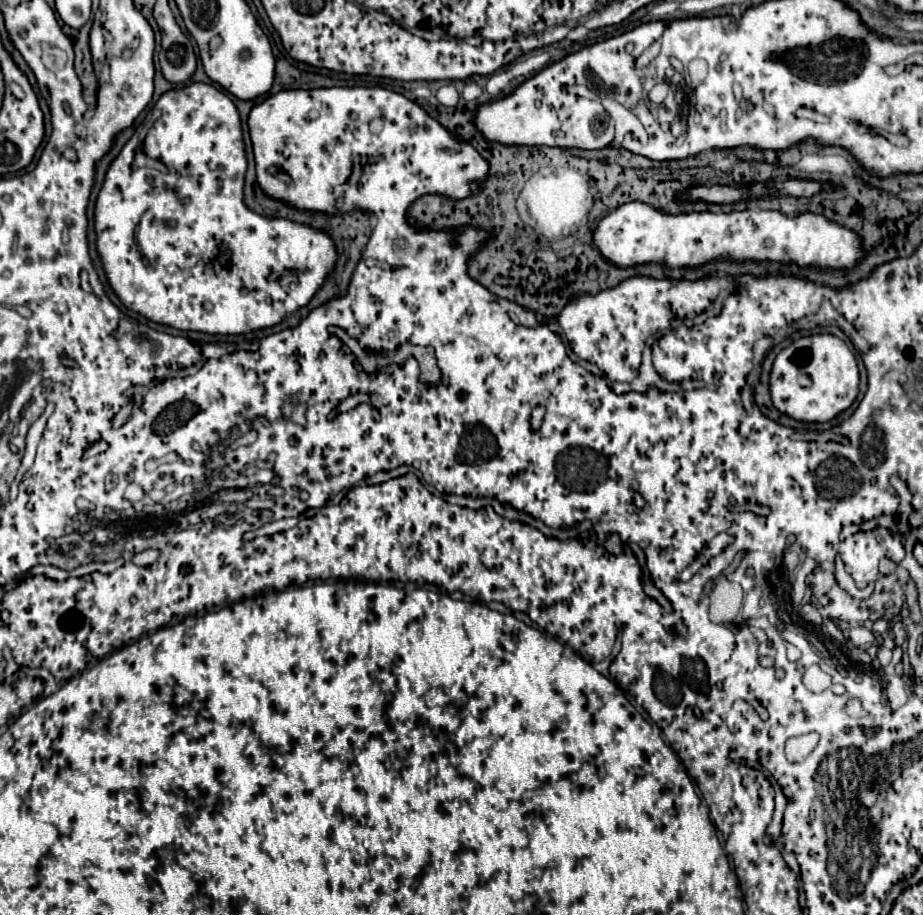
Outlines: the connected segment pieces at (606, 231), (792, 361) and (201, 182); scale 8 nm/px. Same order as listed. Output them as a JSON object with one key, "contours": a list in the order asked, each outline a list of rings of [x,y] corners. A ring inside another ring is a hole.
{"contours":[[[[633,201],[617,207],[601,219],[595,229],[593,244],[613,265],[631,267],[647,261],[667,263],[678,269],[685,265],[703,265],[711,259],[731,257],[735,261],[795,261],[801,267],[813,265],[819,269],[853,267],[863,255],[861,239],[823,215],[803,213],[797,217],[785,217],[779,211],[733,211],[733,213],[689,213],[667,215],[645,203]]],[[[829,333],[795,339],[775,357],[769,375],[769,393],[773,405],[797,421],[831,421],[835,415],[845,411],[859,393],[859,369],[855,355],[839,337]]],[[[189,83],[183,87],[175,87],[175,89],[165,91],[157,99],[155,109],[161,111],[161,118],[149,130],[141,150],[152,158],[165,157],[163,163],[167,165],[167,171],[163,173],[159,169],[153,169],[153,167],[131,167],[133,147],[127,145],[111,161],[111,165],[105,173],[105,181],[103,181],[101,191],[97,195],[97,201],[95,201],[95,235],[97,235],[95,243],[97,243],[97,253],[101,257],[101,263],[103,263],[103,269],[105,269],[105,275],[107,275],[107,281],[109,281],[113,293],[121,299],[121,303],[129,311],[135,311],[135,313],[147,317],[149,321],[169,325],[169,327],[175,327],[181,331],[203,331],[203,333],[211,333],[211,335],[239,335],[239,333],[265,329],[265,327],[273,327],[273,325],[281,323],[281,319],[285,315],[307,305],[311,301],[311,297],[315,295],[315,291],[323,285],[325,277],[333,271],[333,265],[335,265],[333,241],[323,231],[315,231],[311,227],[305,227],[305,225],[299,225],[299,223],[293,223],[287,219],[267,219],[267,217],[261,217],[261,215],[245,209],[245,205],[243,205],[243,177],[247,171],[247,157],[245,157],[245,147],[243,147],[241,121],[239,121],[237,107],[221,89],[207,85],[207,83]],[[219,241],[227,241],[229,247],[233,249],[233,261],[231,261],[233,265],[229,269],[219,269],[213,263],[213,257],[219,251]]]]}

